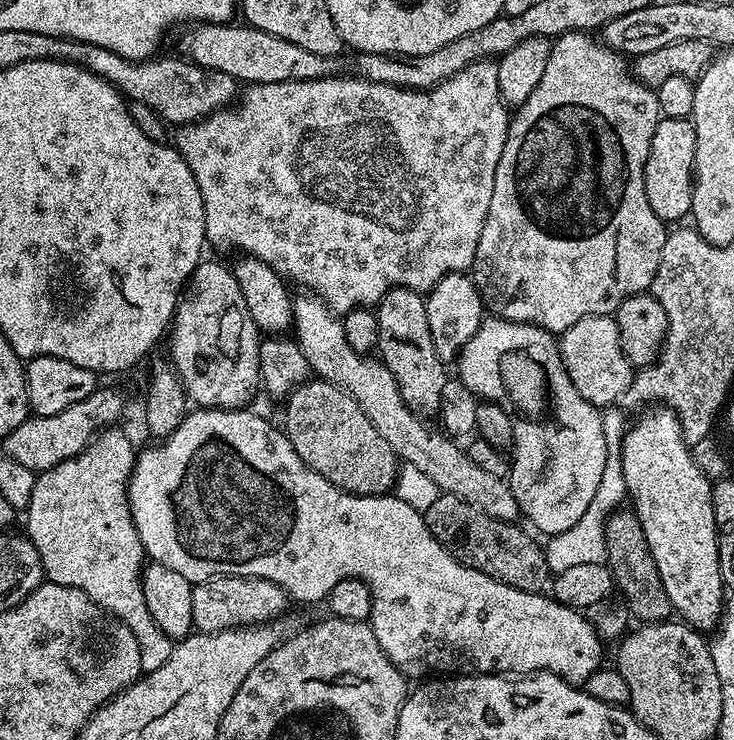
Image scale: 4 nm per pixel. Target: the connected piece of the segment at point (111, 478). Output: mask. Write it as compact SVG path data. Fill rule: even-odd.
M113 426L97 432L96 437L74 458L58 462L50 470L39 473L34 482L34 494L26 509L28 529L26 535L42 558L45 577L53 584L70 586L82 590L105 612L111 612L117 620L130 626L130 634L138 638L138 655L141 673L158 670L170 658L174 642L162 630L146 606L142 594L142 576L146 567L146 553L142 538L134 526L134 518L128 501L128 483L136 465L137 449L132 449L132 440L120 429Z

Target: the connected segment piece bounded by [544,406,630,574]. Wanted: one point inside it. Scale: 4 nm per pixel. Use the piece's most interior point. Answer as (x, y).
(585, 542)

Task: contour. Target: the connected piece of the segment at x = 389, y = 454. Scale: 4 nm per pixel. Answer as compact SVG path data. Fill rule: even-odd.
M312 378L300 384L286 398L285 404L284 424L282 423L284 433L306 466L322 474L332 485L338 486L344 492L359 496L385 495L395 487L399 457L348 392L327 380Z

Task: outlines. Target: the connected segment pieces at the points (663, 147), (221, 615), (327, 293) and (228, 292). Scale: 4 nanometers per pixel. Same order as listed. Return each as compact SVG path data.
M662 118L654 130L654 138L650 138L650 154L644 167L644 189L646 202L650 202L650 210L658 214L665 222L680 220L691 213L691 198L693 188L693 164L695 162L695 128L691 119Z
M215 576L213 580L204 580L192 585L194 598L194 625L202 632L221 632L227 628L253 628L255 624L265 624L285 615L289 597L284 595L279 584L263 580L257 576Z
M477 60L449 80L427 90L370 82L355 74L302 82L250 84L239 93L235 106L213 112L195 124L177 127L174 147L196 175L206 218L204 238L211 247L213 244L220 252L236 252L266 262L266 266L283 276L285 281L293 285L305 284L308 287L305 289L328 309L343 314L353 308L372 308L390 288L409 288L427 294L440 279L452 272L467 273L471 269L478 250L478 238L482 238L482 226L486 226L486 214L490 214L494 174L498 170L498 158L502 158L502 146L506 146L509 119L509 105L504 103L498 90L496 64L492 60Z
M201 259L192 271L176 305L176 315L170 325L170 363L180 375L193 405L243 409L247 405L244 403L258 392L258 350L262 336L254 318L250 318L250 310L246 310L246 298L238 290L231 267L208 259Z

